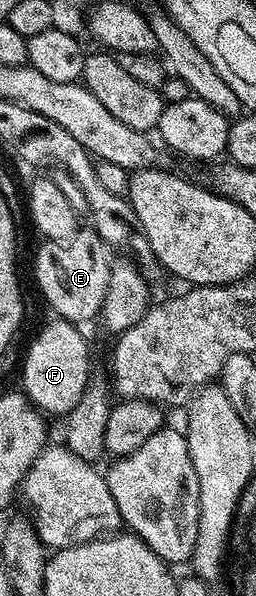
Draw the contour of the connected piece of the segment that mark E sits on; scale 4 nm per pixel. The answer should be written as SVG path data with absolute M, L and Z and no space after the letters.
M92 226L81 227L74 235L65 240L44 240L36 252L36 284L44 295L44 300L53 308L55 315L61 320L69 320L71 324L84 326L87 320L96 320L100 309L104 306L106 286L110 286L113 253L104 243L102 237Z

